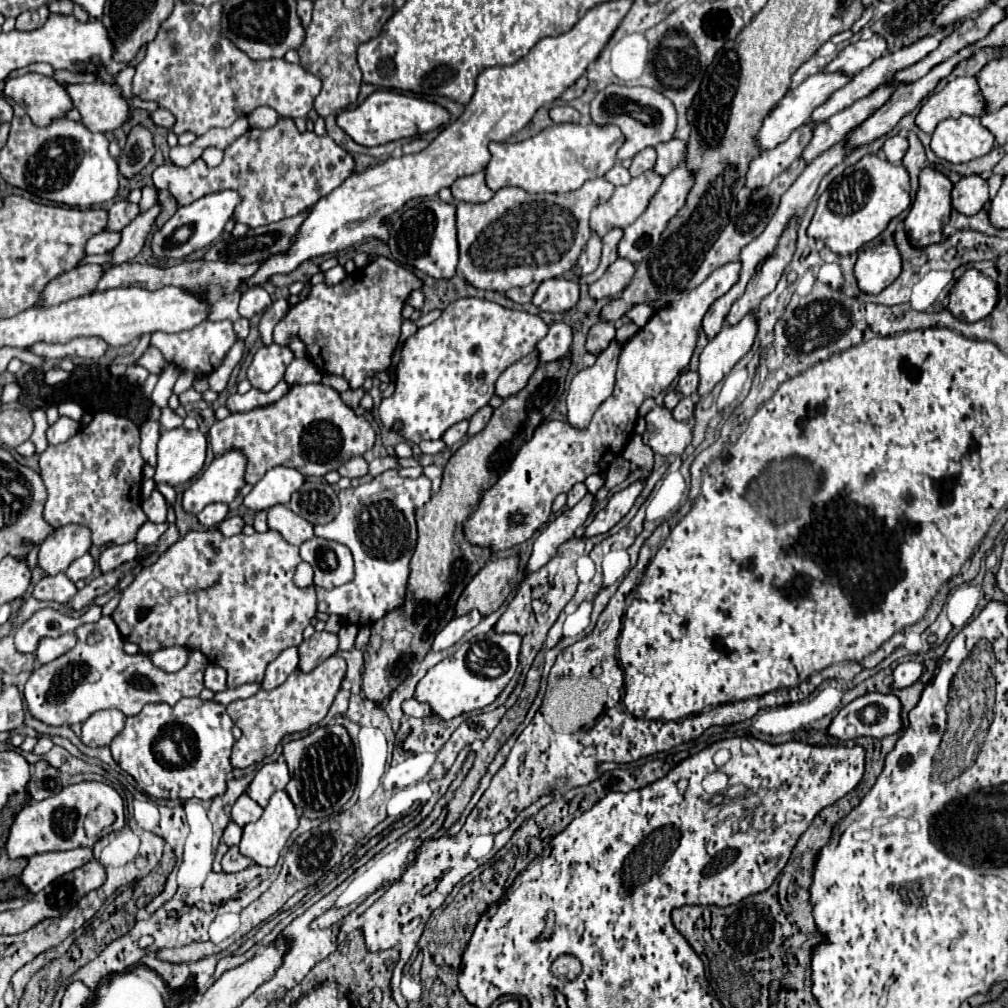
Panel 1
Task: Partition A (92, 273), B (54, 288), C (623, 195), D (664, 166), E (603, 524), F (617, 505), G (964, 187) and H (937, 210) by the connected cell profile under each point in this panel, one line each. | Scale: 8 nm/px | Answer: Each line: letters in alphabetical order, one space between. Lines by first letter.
A B
C
D
E F
G
H

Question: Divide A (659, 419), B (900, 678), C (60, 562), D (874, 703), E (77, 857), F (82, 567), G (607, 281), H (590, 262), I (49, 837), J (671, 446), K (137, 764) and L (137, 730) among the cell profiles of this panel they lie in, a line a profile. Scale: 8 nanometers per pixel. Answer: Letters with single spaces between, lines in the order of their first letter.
A J
B
C
D
E
F
G
H
I
K L

